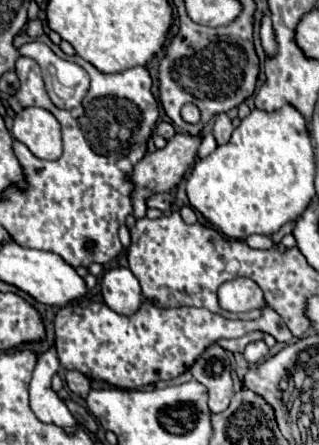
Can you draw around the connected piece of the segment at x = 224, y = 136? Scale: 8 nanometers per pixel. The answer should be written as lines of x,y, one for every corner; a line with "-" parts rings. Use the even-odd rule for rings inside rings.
220,113
220,115
216,117
214,129
212,129
212,133
214,133
214,137
216,137
218,145
224,145
224,143
228,143
228,141
230,141
230,135
232,135
232,131
234,131
234,127
232,127
232,123
230,123
230,117
228,117
226,113

